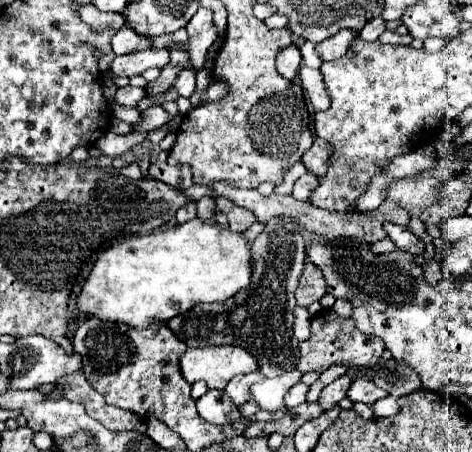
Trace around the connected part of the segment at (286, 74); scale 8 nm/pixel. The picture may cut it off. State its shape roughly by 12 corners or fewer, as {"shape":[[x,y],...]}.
{"shape":[[297,46],[283,48],[277,56],[277,70],[293,82],[301,54]]}

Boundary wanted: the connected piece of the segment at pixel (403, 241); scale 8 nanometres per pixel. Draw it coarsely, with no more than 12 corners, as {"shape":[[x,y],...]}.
{"shape":[[383,224],[399,250],[423,254],[425,244],[405,226]]}

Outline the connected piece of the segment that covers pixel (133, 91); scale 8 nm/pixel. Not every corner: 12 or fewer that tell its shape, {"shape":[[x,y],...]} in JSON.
{"shape":[[125,86],[117,90],[115,102],[135,106],[143,96],[143,88]]}

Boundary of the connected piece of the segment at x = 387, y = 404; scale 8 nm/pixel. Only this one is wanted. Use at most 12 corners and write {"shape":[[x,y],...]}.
{"shape":[[387,396],[375,402],[375,416],[397,416],[401,412],[397,398]]}

